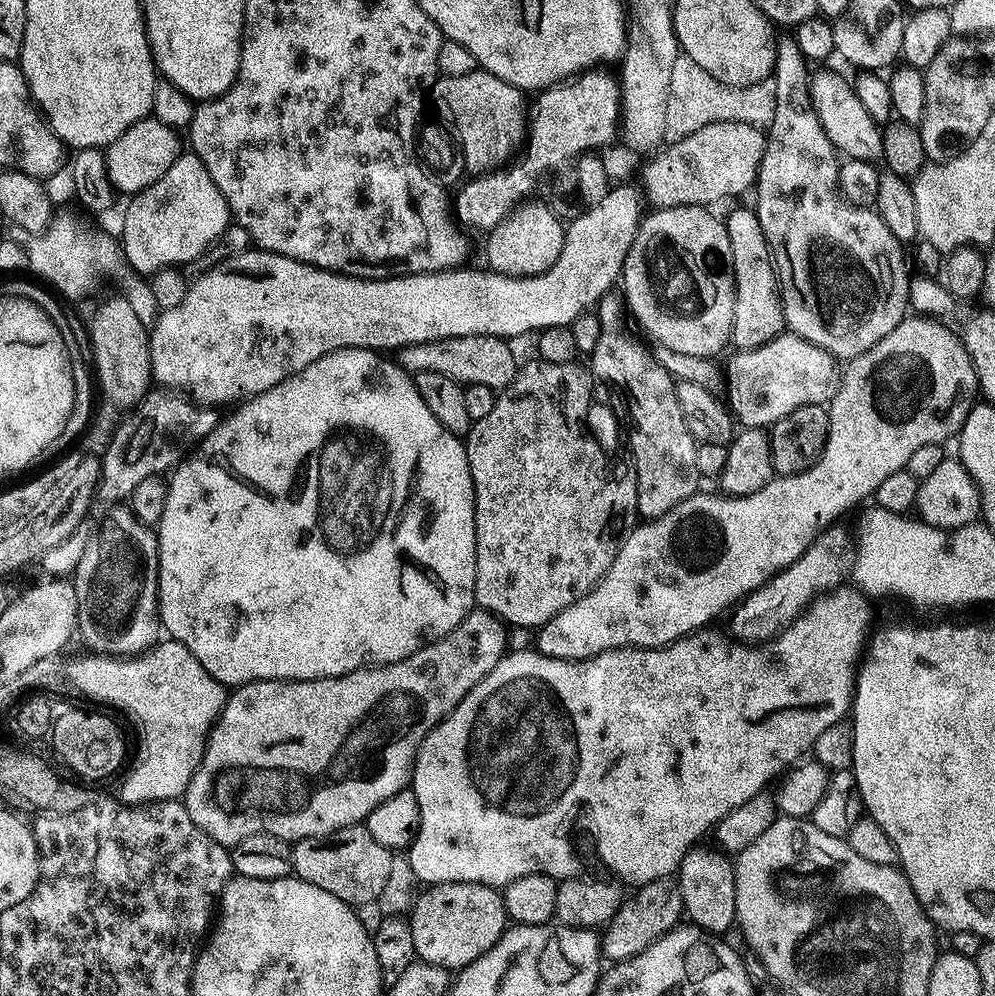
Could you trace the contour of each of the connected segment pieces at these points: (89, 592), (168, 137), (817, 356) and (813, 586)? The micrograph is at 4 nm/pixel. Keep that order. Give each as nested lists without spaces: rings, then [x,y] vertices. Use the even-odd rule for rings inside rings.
[[[124,510],[124,512],[116,512],[113,516],[108,516],[104,520],[104,525],[100,529],[95,529],[94,535],[89,539],[86,550],[82,554],[82,562],[78,562],[76,571],[74,573],[74,583],[76,585],[76,597],[78,598],[78,610],[76,611],[76,622],[78,625],[79,635],[84,635],[84,640],[89,644],[89,649],[92,650],[119,650],[124,654],[132,654],[137,650],[147,650],[157,643],[158,635],[161,631],[162,625],[160,622],[160,614],[158,611],[158,593],[156,590],[156,583],[160,577],[160,545],[158,543],[158,536],[151,527],[141,524],[131,511]]]
[[[155,118],[139,120],[130,126],[122,135],[108,145],[106,149],[106,166],[108,182],[117,193],[135,194],[143,188],[149,188],[174,162],[182,155],[177,129],[158,122]]]
[[[785,330],[762,346],[731,354],[726,403],[733,417],[745,428],[767,429],[786,418],[790,410],[798,410],[798,406],[827,405],[840,388],[842,368],[836,365],[837,357],[795,332]]]
[[[833,526],[820,533],[819,538],[793,564],[786,566],[781,572],[777,572],[761,588],[754,589],[744,597],[741,603],[735,605],[734,611],[731,613],[731,616],[733,615],[733,633],[731,632],[731,635],[739,643],[747,646],[759,646],[769,640],[775,640],[780,633],[786,631],[800,616],[808,611],[813,601],[833,591],[843,581],[840,579],[849,575],[854,561],[854,536],[853,533],[851,536],[846,529],[840,527]]]

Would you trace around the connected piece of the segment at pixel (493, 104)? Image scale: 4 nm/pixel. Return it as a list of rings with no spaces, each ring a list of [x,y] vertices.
[[[477,70],[459,78],[437,78],[430,89],[430,104],[452,127],[451,135],[458,145],[462,164],[464,160],[472,174],[483,174],[499,169],[513,155],[515,146],[517,149],[521,143],[526,130],[524,96],[525,93],[510,82],[502,82],[502,78],[494,74]]]

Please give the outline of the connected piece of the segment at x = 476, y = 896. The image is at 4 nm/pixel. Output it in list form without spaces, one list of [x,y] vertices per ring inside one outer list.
[[[433,884],[423,890],[410,909],[413,946],[419,959],[459,970],[486,954],[504,935],[510,917],[497,889],[484,884]]]

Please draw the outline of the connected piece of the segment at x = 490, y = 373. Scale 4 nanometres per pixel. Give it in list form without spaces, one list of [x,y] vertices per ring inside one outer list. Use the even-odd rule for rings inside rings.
[[[459,336],[445,340],[431,340],[425,344],[411,344],[399,349],[398,363],[405,372],[433,372],[446,374],[462,385],[477,384],[490,386],[494,390],[503,390],[516,377],[518,363],[507,339],[499,336]]]

